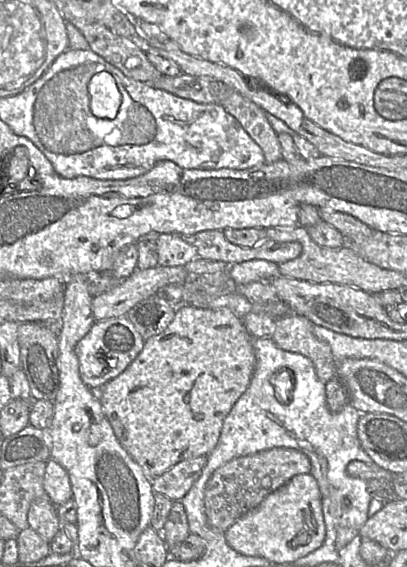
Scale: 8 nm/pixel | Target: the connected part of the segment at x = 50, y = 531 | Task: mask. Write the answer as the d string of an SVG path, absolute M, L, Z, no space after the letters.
M47 495L41 496L31 503L27 515L29 527L49 543L62 527L56 509Z

